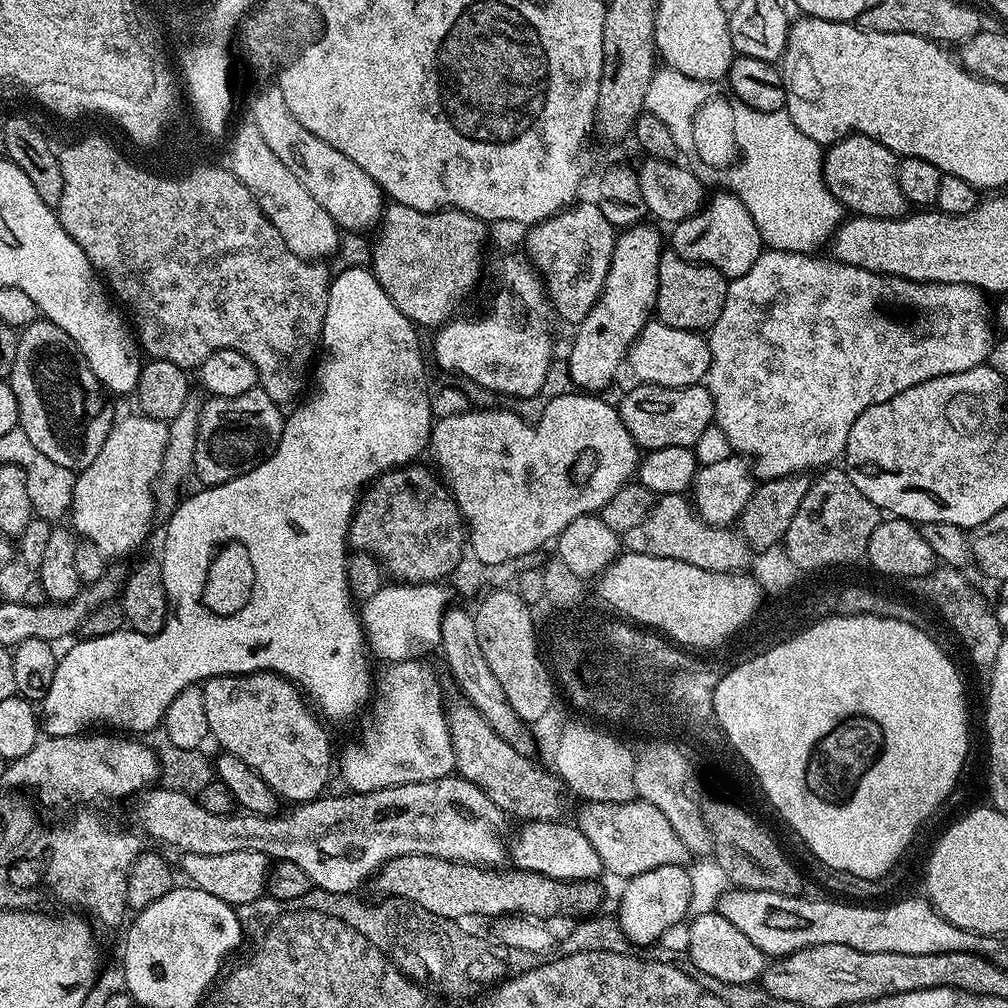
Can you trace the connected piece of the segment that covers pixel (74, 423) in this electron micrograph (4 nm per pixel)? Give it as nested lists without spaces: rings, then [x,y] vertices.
[[[38,318],[19,333],[10,383],[20,411],[19,428],[38,450],[42,450],[42,454],[46,454],[46,458],[50,458],[50,462],[58,462],[58,466],[78,474],[98,458],[98,450],[102,450],[102,442],[106,442],[114,416],[108,413],[108,404],[104,401],[106,392],[100,387],[94,370],[90,370],[78,346],[62,329],[49,320]]]

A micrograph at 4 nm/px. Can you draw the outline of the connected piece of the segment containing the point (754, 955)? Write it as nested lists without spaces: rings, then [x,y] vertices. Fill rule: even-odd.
[[[719,910],[694,916],[691,917],[692,925],[688,928],[688,956],[697,968],[695,971],[701,977],[713,976],[714,979],[721,980],[720,984],[724,986],[755,985],[763,977],[766,967],[766,957],[758,950],[758,946],[754,946],[754,942],[750,942],[750,938],[746,938],[746,934],[742,934],[742,930],[731,924]]]

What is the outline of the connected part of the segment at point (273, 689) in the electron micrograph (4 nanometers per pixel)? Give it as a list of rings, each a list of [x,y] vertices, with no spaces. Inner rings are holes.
[[[272,670],[212,676],[203,681],[202,687],[211,739],[216,739],[223,751],[234,754],[246,762],[246,766],[253,768],[275,790],[281,801],[292,800],[293,805],[306,804],[309,800],[317,799],[327,789],[324,787],[328,784],[328,775],[334,772],[334,756],[332,760],[332,744],[328,741],[328,732],[320,725],[321,717],[310,707],[305,693],[287,676]]]

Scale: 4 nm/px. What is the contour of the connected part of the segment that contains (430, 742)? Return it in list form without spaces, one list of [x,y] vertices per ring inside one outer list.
[[[419,659],[401,660],[387,665],[384,677],[380,680],[380,689],[376,692],[376,705],[372,708],[372,721],[368,724],[368,729],[364,732],[360,744],[352,744],[344,752],[344,757],[339,757],[338,772],[344,775],[344,780],[349,784],[352,792],[373,792],[383,788],[393,788],[399,784],[413,784],[414,782],[426,782],[427,780],[437,780],[443,776],[449,775],[456,767],[454,750],[452,749],[452,733],[450,731],[449,721],[446,719],[446,712],[440,709],[440,692],[436,689],[436,676],[424,664],[419,664]]]

